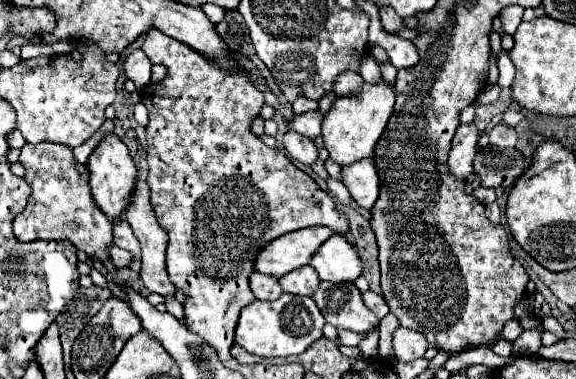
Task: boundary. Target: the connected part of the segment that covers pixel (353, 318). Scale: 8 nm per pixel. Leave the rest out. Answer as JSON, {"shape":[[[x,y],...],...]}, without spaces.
{"shape":[[[322,281],[320,289],[312,297],[324,319],[336,329],[364,333],[378,321],[376,315],[362,303],[362,295],[354,283]]]}

